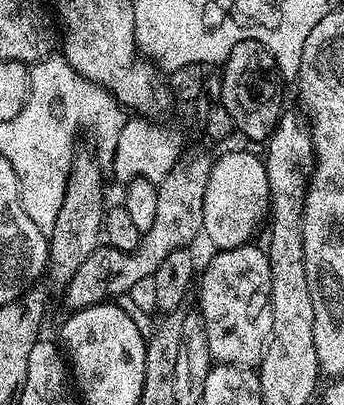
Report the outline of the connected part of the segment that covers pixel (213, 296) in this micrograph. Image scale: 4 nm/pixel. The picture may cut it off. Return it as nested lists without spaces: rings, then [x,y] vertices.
[[[253,242],[235,249],[214,251],[205,273],[200,273],[201,305],[199,311],[205,322],[210,357],[218,364],[238,364],[244,368],[260,365],[263,342],[272,328],[271,262],[264,247],[256,248]]]

